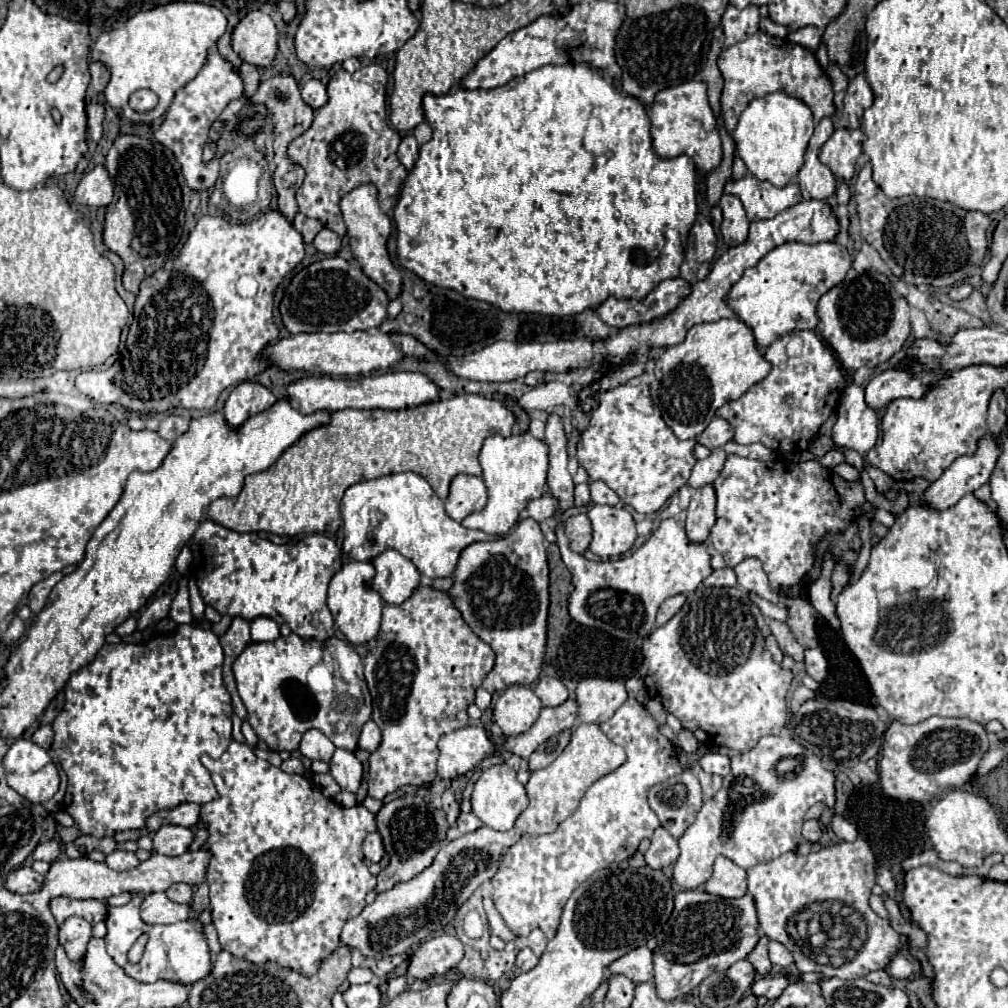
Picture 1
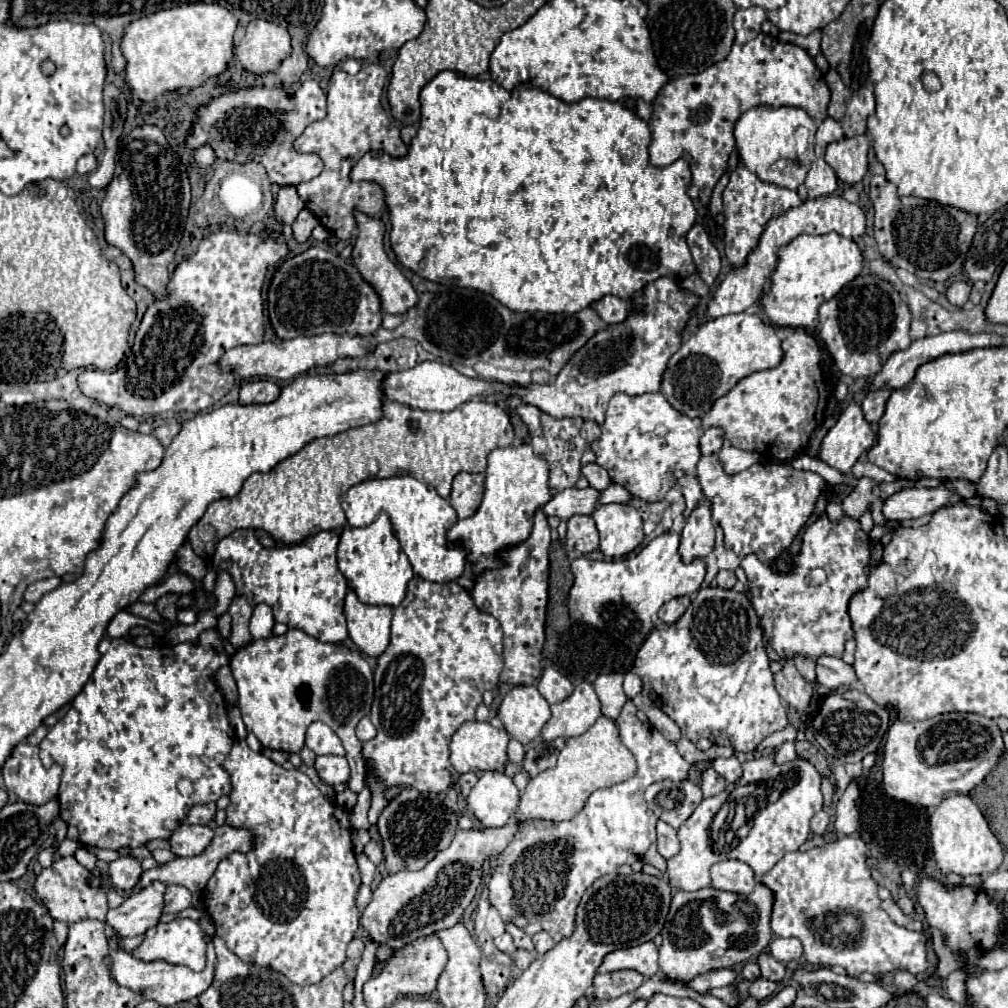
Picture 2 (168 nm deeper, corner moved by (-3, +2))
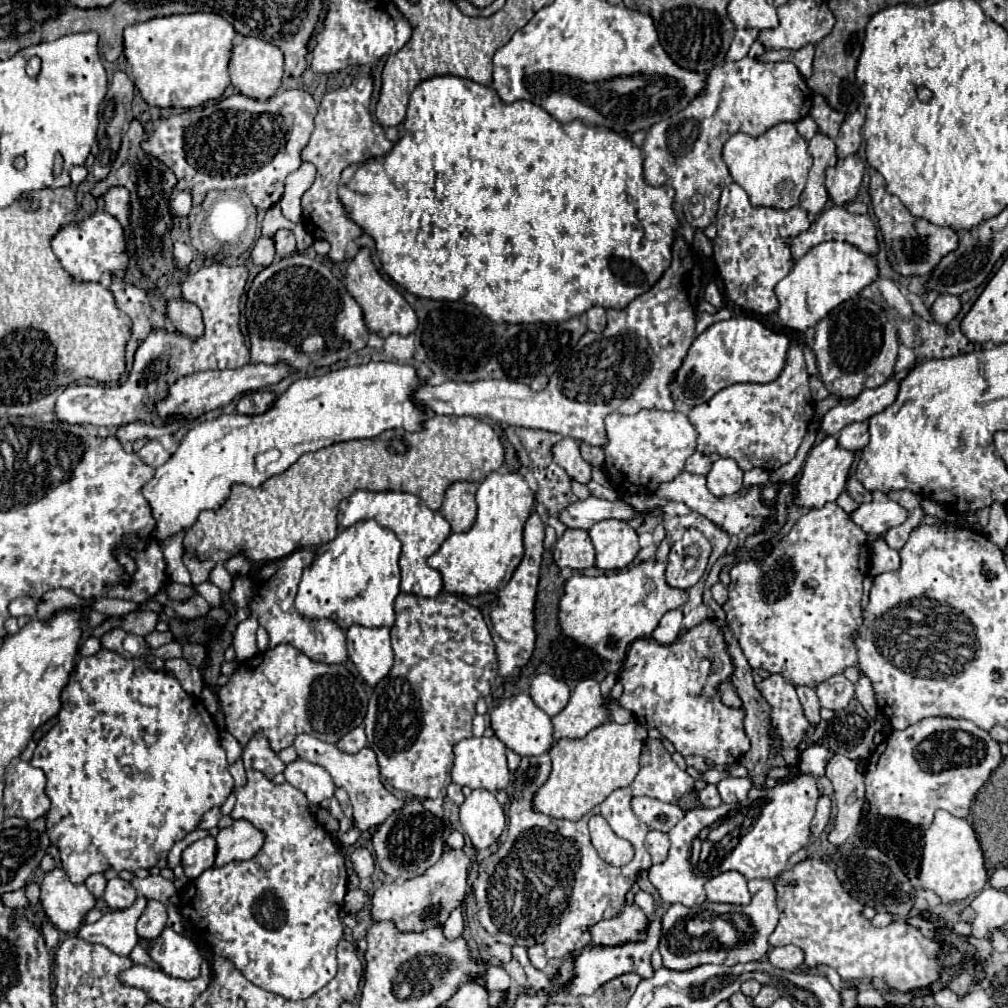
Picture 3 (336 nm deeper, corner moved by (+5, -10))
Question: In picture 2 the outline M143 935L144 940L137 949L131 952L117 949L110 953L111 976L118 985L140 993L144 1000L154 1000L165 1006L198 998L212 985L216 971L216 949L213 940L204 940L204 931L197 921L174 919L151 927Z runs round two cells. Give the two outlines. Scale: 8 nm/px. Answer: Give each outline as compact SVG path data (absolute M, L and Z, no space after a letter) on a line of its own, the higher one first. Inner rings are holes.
M174 919L168 923L159 923L157 927L151 927L143 933L144 940L137 949L133 949L133 957L144 961L162 960L175 965L189 967L192 971L200 972L206 966L207 942L204 940L204 931L197 921L192 919Z
M212 940L206 944L206 966L200 972L162 960L144 961L133 957L131 952L127 950L113 950L110 953L111 976L118 985L132 989L132 991L143 995L144 1000L154 1000L160 1005L170 1006L183 1001L191 1001L191 999L198 998L200 994L204 993L214 980L217 957L213 943Z

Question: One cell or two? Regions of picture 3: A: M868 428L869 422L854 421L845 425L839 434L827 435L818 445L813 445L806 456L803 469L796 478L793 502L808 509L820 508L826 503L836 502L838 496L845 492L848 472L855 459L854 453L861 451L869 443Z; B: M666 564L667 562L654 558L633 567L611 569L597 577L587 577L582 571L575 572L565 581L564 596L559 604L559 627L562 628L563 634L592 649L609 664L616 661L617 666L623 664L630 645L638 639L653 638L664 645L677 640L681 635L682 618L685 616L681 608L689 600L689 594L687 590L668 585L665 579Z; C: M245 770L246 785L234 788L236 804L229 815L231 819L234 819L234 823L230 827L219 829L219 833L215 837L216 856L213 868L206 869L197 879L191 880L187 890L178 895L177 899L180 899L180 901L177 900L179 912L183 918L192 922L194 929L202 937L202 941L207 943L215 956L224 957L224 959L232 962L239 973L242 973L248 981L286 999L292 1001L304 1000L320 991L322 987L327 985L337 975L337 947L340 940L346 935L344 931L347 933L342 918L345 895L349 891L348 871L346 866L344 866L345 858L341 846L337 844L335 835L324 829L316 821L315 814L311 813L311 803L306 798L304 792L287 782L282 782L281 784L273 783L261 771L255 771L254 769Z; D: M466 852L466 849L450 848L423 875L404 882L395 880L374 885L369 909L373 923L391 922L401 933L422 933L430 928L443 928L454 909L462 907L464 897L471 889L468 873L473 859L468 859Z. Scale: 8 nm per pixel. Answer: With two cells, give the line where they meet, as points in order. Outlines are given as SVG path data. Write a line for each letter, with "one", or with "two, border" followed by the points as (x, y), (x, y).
A: two, border (839, 434), (837, 443), (842, 448), (848, 448), (854, 452)
B: two, border (680, 608), (668, 610), (657, 622), (657, 625), (651, 632), (651, 637)
C: two, border (234, 821), (249, 821), (264, 837), (262, 844), (247, 860), (232, 860), (213, 868)
D: one

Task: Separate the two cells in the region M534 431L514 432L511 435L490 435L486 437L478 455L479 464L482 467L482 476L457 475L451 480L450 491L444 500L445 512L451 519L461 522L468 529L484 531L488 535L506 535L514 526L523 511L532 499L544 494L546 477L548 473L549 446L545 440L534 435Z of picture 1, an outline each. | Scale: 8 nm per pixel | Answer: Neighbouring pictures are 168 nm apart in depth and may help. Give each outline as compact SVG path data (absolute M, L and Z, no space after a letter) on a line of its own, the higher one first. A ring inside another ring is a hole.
M534 431L514 432L511 435L490 435L486 437L478 455L482 467L482 478L487 486L488 501L482 511L463 519L461 525L468 529L484 531L488 535L506 535L514 526L532 499L544 494L548 473L549 446L545 440L534 435Z
M457 475L451 480L450 491L447 499L444 500L445 512L451 517L451 519L457 522L463 522L465 517L471 514L477 514L482 511L488 501L487 486L482 476L473 475Z

